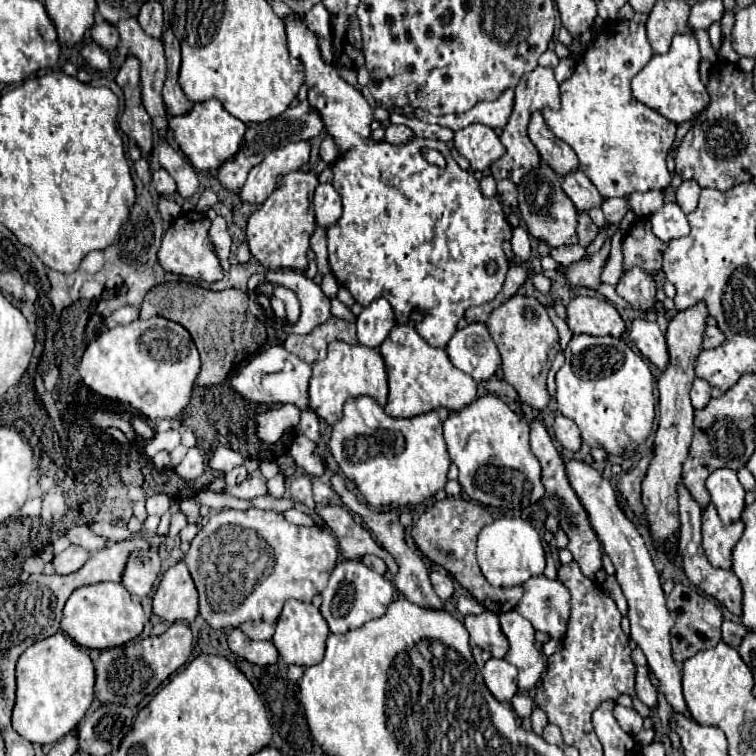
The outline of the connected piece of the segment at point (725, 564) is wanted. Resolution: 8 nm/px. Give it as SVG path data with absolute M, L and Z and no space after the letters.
M709 505L703 513L703 549L713 567L731 569L731 551L739 541L745 525L735 521L733 525L725 525L717 509Z

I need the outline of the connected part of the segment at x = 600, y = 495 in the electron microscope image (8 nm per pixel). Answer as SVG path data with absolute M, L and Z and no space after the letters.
M569 459L565 463L565 469L567 469L569 483L575 489L581 505L585 507L591 527L595 529L595 533L603 545L603 551L611 557L611 561L615 565L617 581L619 581L619 585L627 597L627 603L629 603L629 621L631 621L633 641L645 651L649 669L655 673L655 677L659 681L659 691L665 695L667 703L675 709L675 713L691 717L689 709L685 705L685 699L683 699L683 691L681 691L681 669L677 667L675 659L671 657L669 629L673 627L673 617L669 615L669 609L665 605L665 593L661 589L659 573L651 561L651 555L647 551L643 537L639 535L635 525L625 517L625 513L621 511L611 483L605 481L593 467L589 467L583 461Z

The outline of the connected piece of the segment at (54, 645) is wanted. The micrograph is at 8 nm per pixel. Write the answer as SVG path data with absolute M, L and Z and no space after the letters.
M57 631L55 635L33 643L17 661L17 699L13 707L13 729L31 743L57 743L71 733L95 699L95 667L87 651L83 651L69 635Z

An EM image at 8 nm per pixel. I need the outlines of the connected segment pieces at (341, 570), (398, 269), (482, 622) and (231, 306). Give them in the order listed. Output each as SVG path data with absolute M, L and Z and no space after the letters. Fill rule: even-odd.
M343 559L333 569L325 591L321 593L323 595L321 613L323 613L331 633L341 635L341 633L347 633L351 629L361 627L363 623L367 623L371 619L383 617L389 603L393 601L393 591L395 589L393 589L393 585L391 585L391 581L387 577L383 577L377 571L369 569L359 559L353 559L353 561Z
M285 19L285 25L287 25L287 41L289 41L289 51L293 57L301 59L303 61L303 67L305 67L305 83L309 85L309 103L321 113L321 119L325 121L325 131L333 137L337 149L339 149L339 157L337 161L331 165L333 169L333 181L331 185L335 187L335 191L341 195L343 199L343 215L341 215L341 221L333 227L327 229L327 241L329 241L329 265L331 265L331 271L333 275L337 277L339 285L343 285L345 289L351 291L351 295L355 297L357 303L361 303L363 307L367 307L369 303L373 303L375 299L379 297L385 297L393 309L395 309L395 317L397 317L397 323L407 323L409 321L409 315L413 309L419 309L423 313L423 321L415 325L415 331L433 347L441 347L445 349L445 341L449 341L449 337L457 331L457 323L459 319L463 319L463 313L467 307L471 305L485 305L489 301L495 299L495 295L501 291L503 283L505 283L505 273L509 271L509 261L503 253L503 247L501 243L505 239L511 239L511 225L505 221L505 215L503 215L503 209L501 209L501 203L497 197L485 197L481 193L481 187L479 187L479 181L469 173L469 171L463 171L457 161L453 159L449 147L445 145L445 141L439 141L439 139L423 139L423 137L413 137L409 143L403 143L403 145L391 145L391 143L379 143L379 141L373 141L371 139L371 123L373 123L373 109L369 107L369 103L365 101L365 97L355 89L351 87L345 79L339 77L339 73L331 67L331 65L325 65L325 61L321 59L321 53L319 53L319 45L317 45L317 37L307 29L307 25L301 21L301 19ZM421 149L437 149L447 165L445 167L437 167L437 165L431 165L423 155L421 155ZM495 259L499 269L495 275L487 275L485 271L485 263Z
M483 611L481 615L467 615L465 627L471 635L471 639L469 639L471 647L477 645L477 647L489 651L497 659L503 659L507 655L509 641L501 631L499 617L495 613Z
M185 281L161 283L145 295L145 301L141 305L141 319L149 319L155 315L177 321L191 333L203 363L197 383L205 387L225 381L241 361L251 353L257 353L267 342L265 325L249 313L247 293L239 289L209 291ZM251 329L254 329L254 343Z

